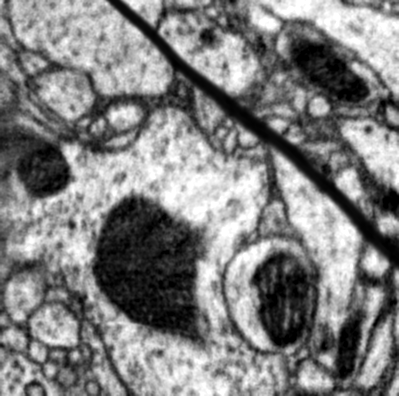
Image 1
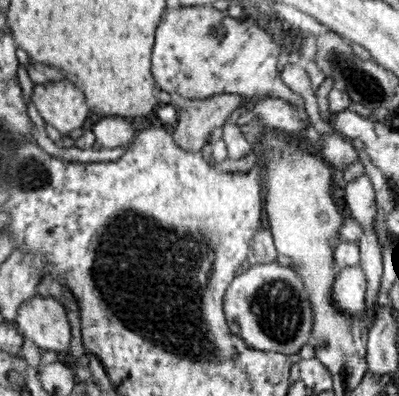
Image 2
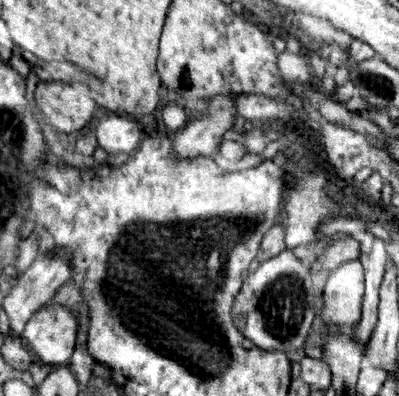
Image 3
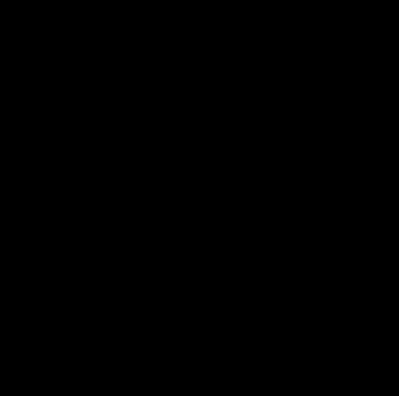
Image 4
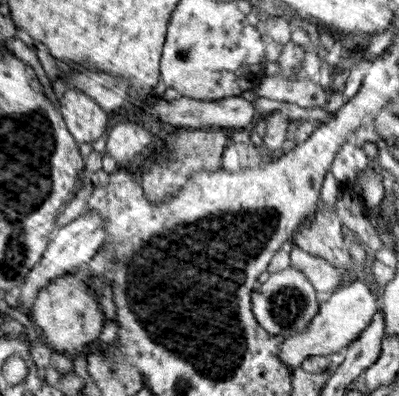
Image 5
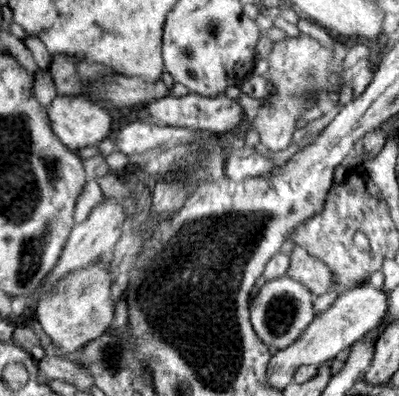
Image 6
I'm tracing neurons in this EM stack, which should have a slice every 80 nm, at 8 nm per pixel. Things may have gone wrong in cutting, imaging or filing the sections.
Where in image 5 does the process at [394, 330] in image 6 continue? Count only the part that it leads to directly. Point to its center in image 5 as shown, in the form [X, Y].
[383, 373]

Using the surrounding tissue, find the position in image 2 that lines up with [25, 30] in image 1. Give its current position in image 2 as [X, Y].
[26, 37]

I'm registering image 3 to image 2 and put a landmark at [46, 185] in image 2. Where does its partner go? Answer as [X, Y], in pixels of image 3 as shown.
[52, 191]

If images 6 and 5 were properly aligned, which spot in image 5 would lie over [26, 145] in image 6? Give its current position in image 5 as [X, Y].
[51, 143]

